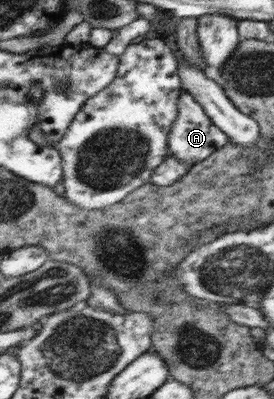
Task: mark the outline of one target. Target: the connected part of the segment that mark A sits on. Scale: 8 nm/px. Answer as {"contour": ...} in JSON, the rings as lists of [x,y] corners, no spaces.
{"contour":[[[182,90],[182,95],[178,98],[178,117],[174,120],[173,128],[170,128],[169,135],[169,156],[176,157],[190,166],[208,159],[213,152],[220,150],[229,142],[226,135],[218,125],[213,123],[208,113],[198,104],[198,101],[187,90]]]}

